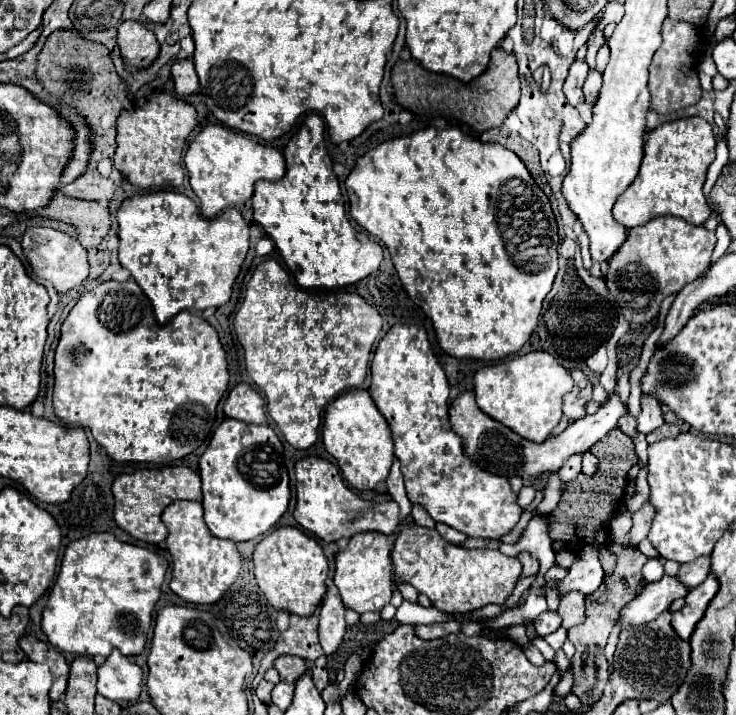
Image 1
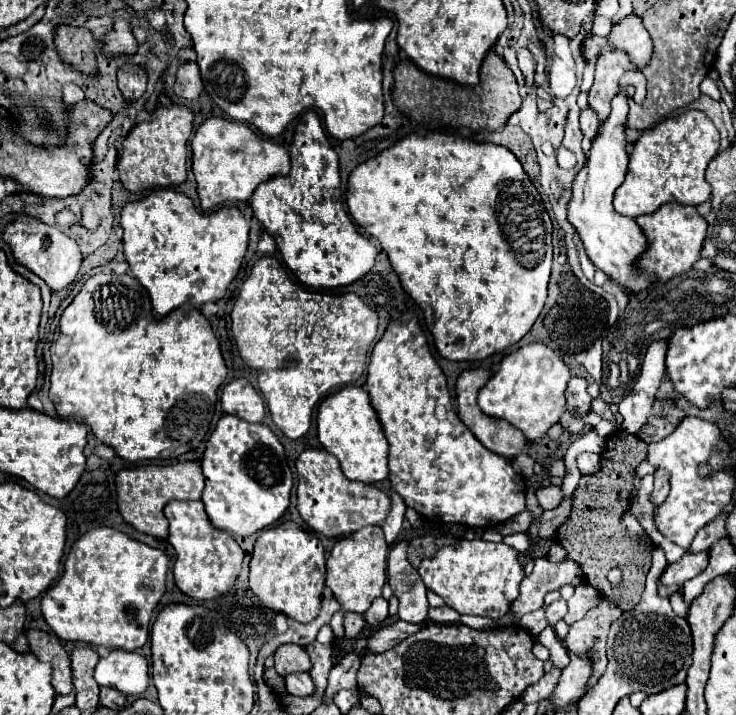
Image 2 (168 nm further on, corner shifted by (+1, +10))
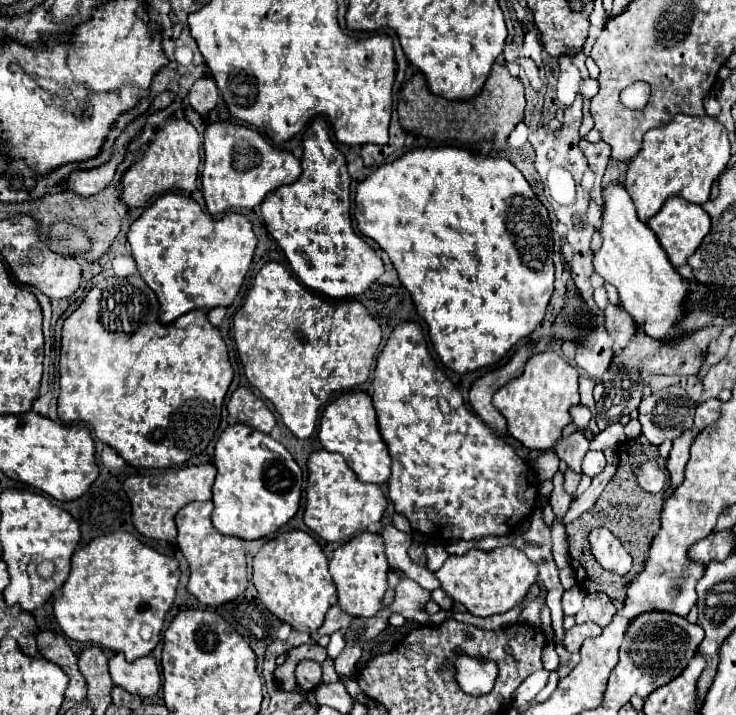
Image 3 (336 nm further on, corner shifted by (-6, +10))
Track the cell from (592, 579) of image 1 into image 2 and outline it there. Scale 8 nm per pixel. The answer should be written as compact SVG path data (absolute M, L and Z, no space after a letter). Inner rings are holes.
M537 558L535 568L525 580L521 582L521 598L511 606L511 622L513 626L519 624L521 616L543 606L543 598L551 590L561 590L565 584L579 586L585 582L585 574L581 566L573 560L551 562L547 558Z

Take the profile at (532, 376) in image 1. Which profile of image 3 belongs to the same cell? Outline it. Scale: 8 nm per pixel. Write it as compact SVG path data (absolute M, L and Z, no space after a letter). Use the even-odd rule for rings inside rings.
M554 352L532 354L522 376L502 386L492 402L506 418L512 438L530 450L550 450L560 440L564 426L572 422L568 410L580 402L578 372Z

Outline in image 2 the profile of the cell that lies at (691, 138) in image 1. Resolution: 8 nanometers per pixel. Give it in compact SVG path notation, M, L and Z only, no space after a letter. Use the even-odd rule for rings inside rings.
M701 110L665 118L657 126L643 130L633 146L625 182L615 192L615 210L627 218L655 212L667 202L699 206L709 200L711 186L705 180L707 164L719 150L719 130Z

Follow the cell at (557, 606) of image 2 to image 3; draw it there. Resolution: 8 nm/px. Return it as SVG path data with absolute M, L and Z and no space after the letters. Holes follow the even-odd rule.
M572 586L570 590L564 592L562 596L562 606L564 606L564 616L576 616L578 610L582 608L582 600L584 600L586 592L580 590L580 586Z

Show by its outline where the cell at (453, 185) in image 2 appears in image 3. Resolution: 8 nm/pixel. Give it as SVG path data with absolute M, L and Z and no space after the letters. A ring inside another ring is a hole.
M418 148L402 158L398 158L392 164L384 164L378 170L374 170L364 182L358 184L356 190L356 208L354 208L354 218L358 224L358 230L372 238L392 260L394 268L398 270L400 282L406 286L410 292L414 306L418 314L426 320L428 324L428 334L434 344L434 350L438 352L440 360L454 372L466 374L474 372L478 368L496 364L506 356L506 352L522 338L530 336L534 328L542 322L544 310L548 306L548 300L554 290L554 264L552 264L552 236L550 236L550 218L542 202L536 198L532 192L530 184L522 176L522 172L508 162L506 158L480 158L470 154L468 150L462 148Z

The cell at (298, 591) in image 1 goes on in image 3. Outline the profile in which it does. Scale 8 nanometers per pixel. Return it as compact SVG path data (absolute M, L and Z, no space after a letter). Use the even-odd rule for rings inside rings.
M290 530L280 534L278 538L266 542L260 552L254 556L254 574L252 574L252 582L258 590L258 598L262 600L262 604L282 622L288 622L294 630L298 632L316 632L322 622L324 616L328 612L328 608L332 606L330 600L332 596L336 596L336 586L332 582L332 576L328 572L328 560L320 548L320 544L306 532L302 530Z

